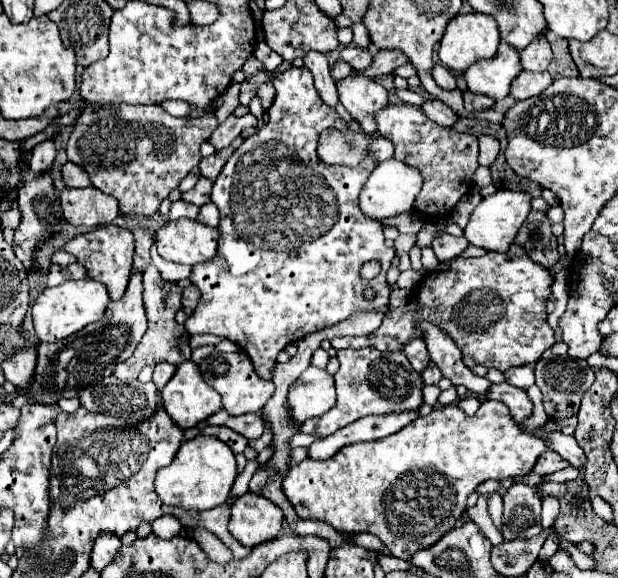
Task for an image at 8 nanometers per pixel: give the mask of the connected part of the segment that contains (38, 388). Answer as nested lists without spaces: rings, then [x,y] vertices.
[[[138,269],[132,271],[130,285],[120,301],[110,301],[104,317],[82,331],[62,339],[60,343],[38,345],[38,359],[34,379],[30,387],[16,389],[16,395],[24,395],[30,403],[54,405],[62,397],[78,397],[82,387],[88,387],[102,377],[114,375],[114,367],[128,359],[142,335],[146,333],[146,315],[142,305],[142,275]]]

